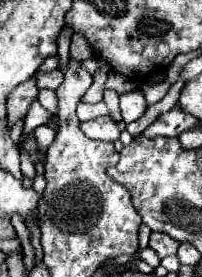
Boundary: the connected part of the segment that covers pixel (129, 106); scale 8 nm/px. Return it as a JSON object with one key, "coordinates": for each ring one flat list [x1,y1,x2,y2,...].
{"coordinates":[[140,90,122,94,119,101,122,119,126,123,142,117,148,107,144,94]]}

